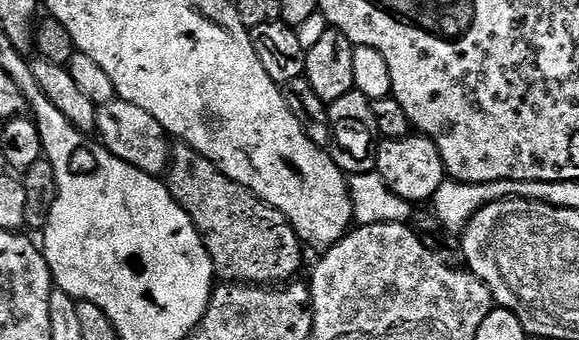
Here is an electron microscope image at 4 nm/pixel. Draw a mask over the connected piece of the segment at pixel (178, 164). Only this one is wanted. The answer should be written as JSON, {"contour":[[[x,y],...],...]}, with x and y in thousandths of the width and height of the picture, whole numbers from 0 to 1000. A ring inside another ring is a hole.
{"contour":[[[301,421],[288,497],[288,550],[292,568],[309,594],[309,606],[330,641],[340,685],[354,712],[361,756],[368,774],[373,821],[382,829],[408,829],[439,841],[478,841],[499,829],[520,788],[520,729],[523,712],[499,647],[482,618],[456,600],[439,565],[428,565],[413,547],[392,512],[385,512],[351,453],[344,453],[325,424]]]}

